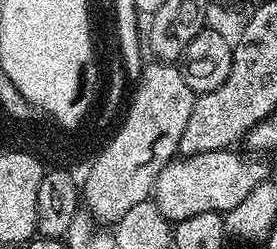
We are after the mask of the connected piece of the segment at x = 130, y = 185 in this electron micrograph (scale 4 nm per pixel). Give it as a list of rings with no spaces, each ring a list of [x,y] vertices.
[[[152,61],[152,64],[149,62],[134,83],[134,88],[136,92],[133,93],[132,104],[124,115],[124,124],[117,129],[116,136],[108,144],[105,142],[99,148],[100,156],[93,161],[88,176],[82,179],[83,206],[100,225],[115,225],[129,209],[134,209],[134,205],[149,202],[152,190],[156,188],[158,173],[162,173],[170,160],[177,158],[182,129],[186,129],[190,121],[190,109],[196,100],[190,85],[186,85],[183,70],[168,61]]]

